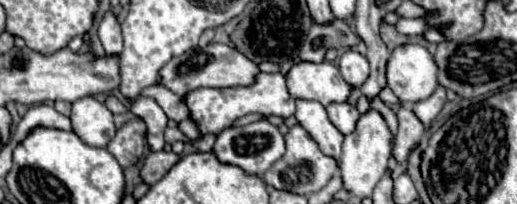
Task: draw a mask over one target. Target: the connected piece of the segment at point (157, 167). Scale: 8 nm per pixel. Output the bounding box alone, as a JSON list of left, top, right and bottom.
[141,151,179,185]

